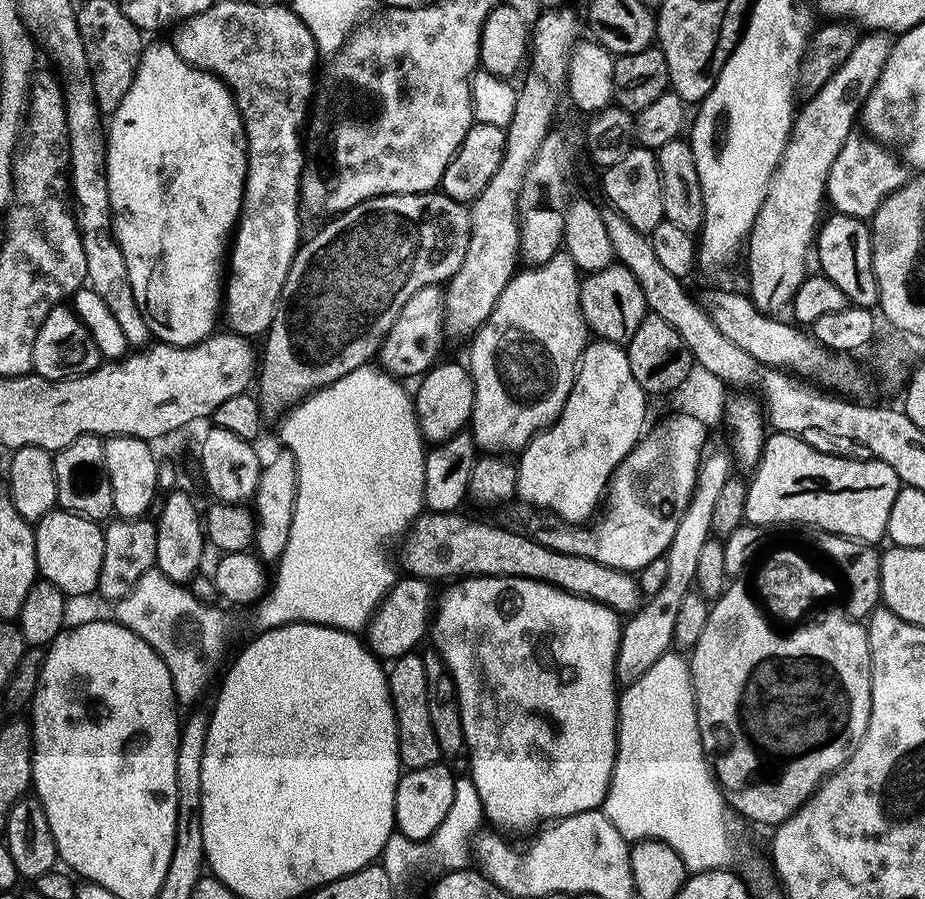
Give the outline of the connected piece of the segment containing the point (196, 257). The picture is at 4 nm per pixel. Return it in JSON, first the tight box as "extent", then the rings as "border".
{"extent":[106,41,248,348],"border":[[[149,41],[139,59],[138,70],[130,90],[126,90],[126,98],[122,98],[122,106],[111,113],[106,124],[108,138],[108,189],[110,190],[110,206],[112,207],[112,226],[116,230],[116,240],[120,243],[122,254],[126,258],[126,270],[130,274],[130,286],[134,290],[134,298],[138,302],[138,310],[148,323],[153,337],[166,344],[176,344],[185,348],[197,344],[213,335],[216,324],[216,312],[222,308],[222,277],[226,272],[226,253],[230,248],[230,237],[240,218],[240,207],[244,201],[244,179],[248,173],[248,145],[244,139],[244,123],[227,84],[213,72],[193,68],[174,50],[169,41]]]}

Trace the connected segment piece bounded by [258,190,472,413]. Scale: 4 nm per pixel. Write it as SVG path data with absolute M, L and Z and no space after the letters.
M433 190L431 192L419 192L418 194L386 194L385 196L375 196L350 210L341 212L327 221L328 224L321 232L316 232L312 237L305 239L296 252L294 262L286 274L286 282L282 286L280 303L276 306L276 313L272 319L272 324L268 328L264 340L264 352L262 348L262 363L258 368L258 384L260 380L260 392L258 399L262 405L263 411L283 413L289 406L295 405L304 399L305 396L318 391L320 388L330 386L338 382L346 374L354 370L365 367L368 360L377 355L380 347L383 346L384 340L388 336L390 326L398 318L402 306L418 294L426 286L435 284L443 285L452 279L452 276L462 266L462 258L466 258L466 250L470 246L470 234L472 233L472 214L468 204L459 204L454 198L444 195L443 191Z

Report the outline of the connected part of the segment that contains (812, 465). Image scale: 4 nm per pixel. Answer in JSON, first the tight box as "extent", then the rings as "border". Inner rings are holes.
{"extent":[744,432,902,545],"border":[[[776,432],[764,443],[763,455],[747,481],[744,519],[757,526],[768,524],[813,524],[813,529],[849,536],[875,545],[888,530],[890,506],[902,487],[898,474],[875,458],[851,460],[831,456],[807,444],[796,434]]]}

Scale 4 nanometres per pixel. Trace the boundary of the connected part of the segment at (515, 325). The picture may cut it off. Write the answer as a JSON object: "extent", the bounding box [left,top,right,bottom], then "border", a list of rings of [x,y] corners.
{"extent":[466,250,590,454],"border":[[[561,250],[554,258],[550,258],[545,264],[525,267],[517,271],[512,281],[502,290],[494,310],[486,318],[486,322],[471,337],[472,349],[468,352],[466,367],[472,374],[472,385],[474,386],[474,406],[472,407],[472,419],[470,421],[470,433],[475,441],[475,447],[485,453],[492,454],[499,450],[504,454],[519,454],[529,444],[538,432],[544,431],[560,416],[562,406],[572,389],[572,383],[576,377],[576,368],[580,365],[580,354],[584,347],[590,342],[590,333],[587,324],[584,322],[584,315],[580,312],[580,281],[581,273],[578,271],[574,261],[568,254]]]}

